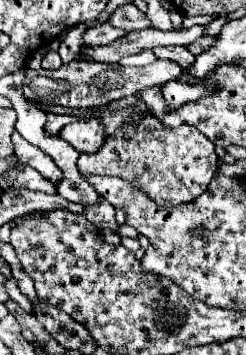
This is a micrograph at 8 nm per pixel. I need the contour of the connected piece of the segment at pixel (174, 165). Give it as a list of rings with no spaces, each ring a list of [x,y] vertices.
[[[135,115],[123,131],[109,137],[97,153],[79,155],[77,169],[87,175],[115,175],[143,189],[157,205],[181,205],[199,197],[219,167],[215,145],[189,125],[169,129],[155,115]]]

